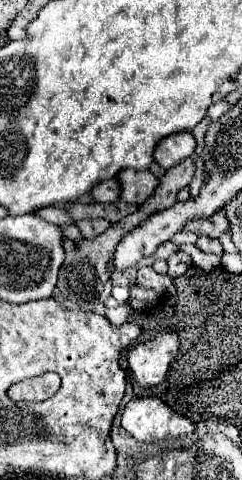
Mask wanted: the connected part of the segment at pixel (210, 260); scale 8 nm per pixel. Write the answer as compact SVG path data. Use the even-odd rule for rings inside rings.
M183 244L177 248L178 250L184 251L192 258L194 266L206 272L209 272L209 270L216 268L220 264L221 257L219 258L217 255L202 252L195 245Z

